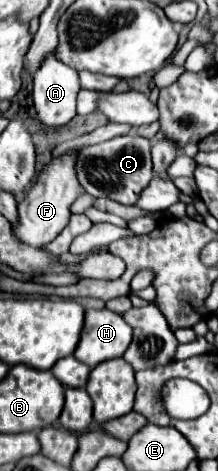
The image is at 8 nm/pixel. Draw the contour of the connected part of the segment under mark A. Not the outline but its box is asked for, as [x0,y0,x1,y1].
[34,51,80,127]

